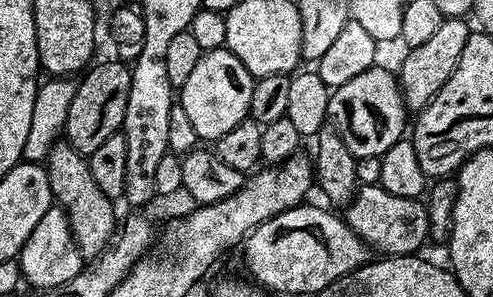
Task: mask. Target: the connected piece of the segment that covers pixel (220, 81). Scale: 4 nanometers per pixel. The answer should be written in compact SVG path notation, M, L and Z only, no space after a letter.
M228 49L206 50L201 53L186 84L178 90L178 104L186 108L186 116L190 116L190 124L194 124L197 139L215 140L226 136L230 128L249 117L253 81L252 73L244 67L242 60L238 60L238 56L234 56Z

